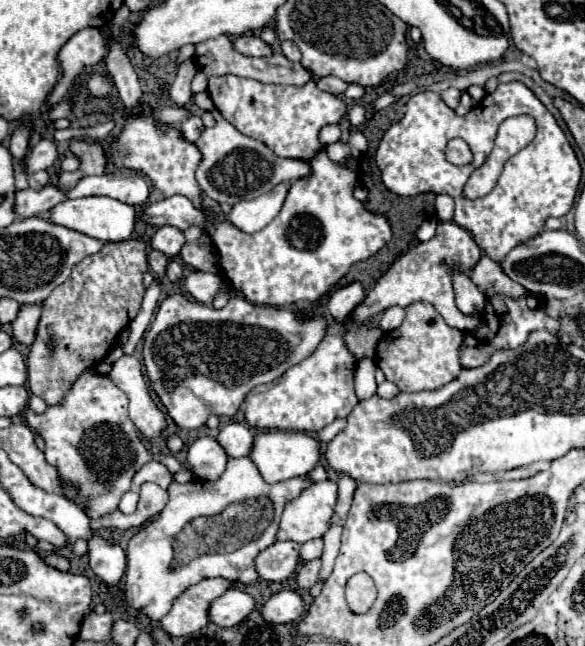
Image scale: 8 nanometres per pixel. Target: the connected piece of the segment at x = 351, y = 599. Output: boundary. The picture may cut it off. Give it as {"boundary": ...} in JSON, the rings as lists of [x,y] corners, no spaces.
{"boundary":[[[357,573],[355,577],[349,579],[347,603],[353,613],[367,613],[375,597],[377,597],[377,589],[371,577],[367,577],[367,573]]]}

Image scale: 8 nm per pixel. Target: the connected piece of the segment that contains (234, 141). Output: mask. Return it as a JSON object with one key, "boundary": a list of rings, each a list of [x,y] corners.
{"boundary":[[[213,111],[213,115],[217,117],[217,125],[211,127],[211,129],[205,129],[203,135],[195,141],[195,145],[199,147],[203,159],[201,159],[201,165],[197,169],[197,181],[203,189],[203,193],[207,197],[211,197],[213,201],[217,201],[221,207],[231,207],[243,199],[255,199],[267,191],[271,191],[275,185],[279,183],[291,183],[291,181],[297,181],[299,177],[305,177],[311,169],[307,163],[299,161],[299,159],[281,159],[277,157],[267,145],[263,145],[261,141],[257,139],[251,139],[243,133],[239,133],[229,121],[225,121],[217,111]]]}

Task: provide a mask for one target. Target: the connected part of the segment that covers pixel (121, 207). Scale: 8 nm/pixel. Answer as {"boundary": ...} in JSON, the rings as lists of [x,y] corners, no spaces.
{"boundary":[[[81,197],[81,199],[71,199],[55,205],[51,209],[51,223],[63,225],[67,229],[85,233],[89,237],[95,237],[99,241],[125,241],[131,237],[135,221],[137,221],[137,211],[133,205],[115,201],[111,197]]]}

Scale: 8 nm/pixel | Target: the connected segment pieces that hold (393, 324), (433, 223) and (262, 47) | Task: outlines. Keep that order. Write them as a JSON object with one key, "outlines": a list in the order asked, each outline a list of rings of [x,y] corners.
{"outlines":[[[[391,307],[381,317],[381,329],[383,331],[393,331],[403,323],[403,319],[405,319],[405,309],[403,307]]],[[[437,219],[425,221],[425,223],[417,229],[417,239],[419,239],[419,241],[429,241],[429,239],[433,239],[433,237],[435,237],[435,231],[437,231],[437,225],[439,225]]],[[[241,35],[233,39],[233,49],[241,55],[249,55],[249,57],[269,57],[273,51],[271,47],[259,39],[257,35]]]]}

